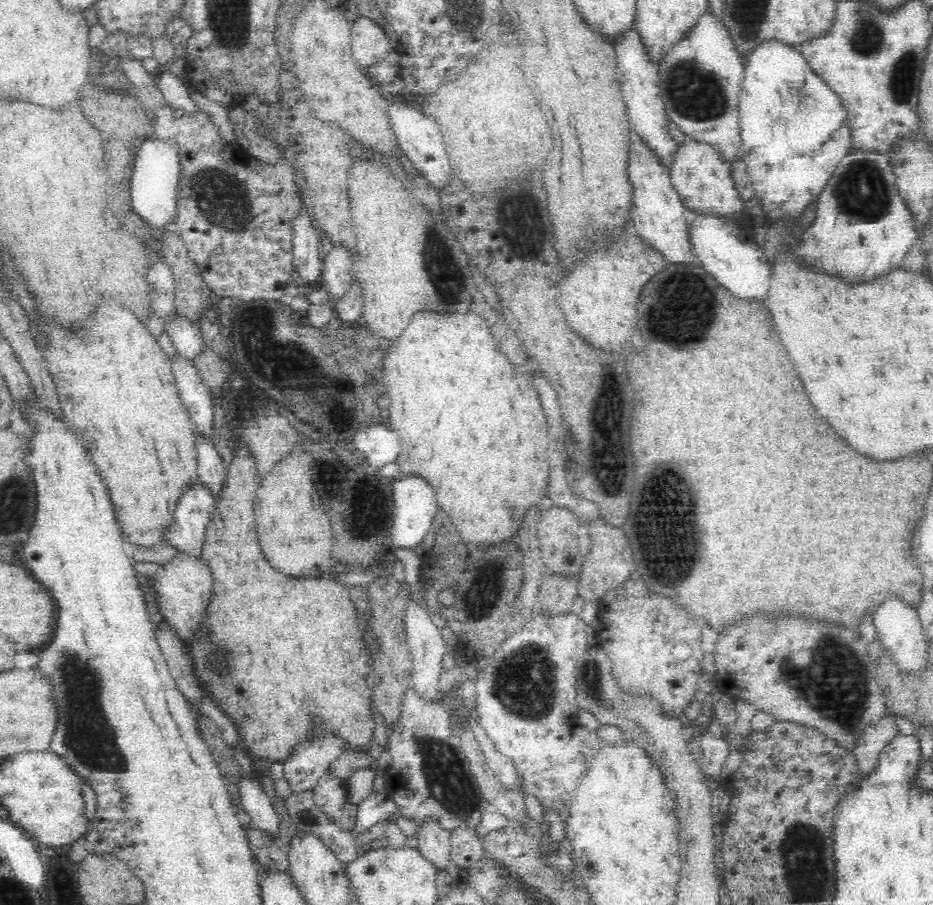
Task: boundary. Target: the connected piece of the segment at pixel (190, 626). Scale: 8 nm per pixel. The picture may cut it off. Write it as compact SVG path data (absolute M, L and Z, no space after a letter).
M179 551L170 562L161 564L152 576L153 590L158 595L158 604L165 622L181 640L192 637L194 630L201 625L205 606L210 600L212 577L211 570L204 561L186 552Z

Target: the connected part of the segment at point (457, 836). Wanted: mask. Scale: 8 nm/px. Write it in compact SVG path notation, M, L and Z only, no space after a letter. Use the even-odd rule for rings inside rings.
M462 823L451 832L451 860L467 871L473 864L486 859L482 837L474 828Z

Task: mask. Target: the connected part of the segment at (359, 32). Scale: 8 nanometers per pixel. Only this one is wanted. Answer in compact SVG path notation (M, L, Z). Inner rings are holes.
M362 16L352 19L351 47L354 60L364 70L384 59L392 49L386 31L371 18Z

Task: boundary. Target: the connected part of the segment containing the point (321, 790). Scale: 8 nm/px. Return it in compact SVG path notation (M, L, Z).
M327 769L312 791L316 804L332 822L338 824L347 802L345 782Z

